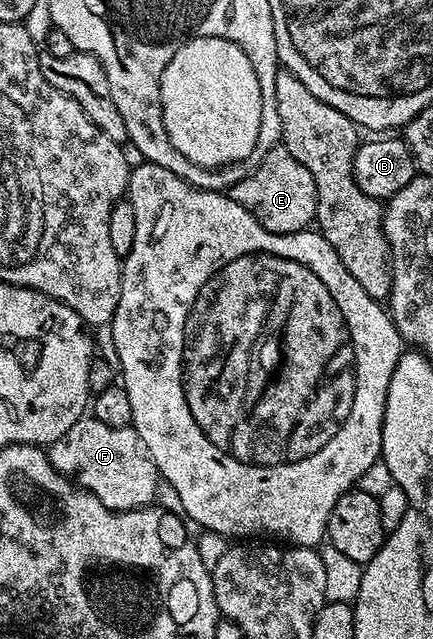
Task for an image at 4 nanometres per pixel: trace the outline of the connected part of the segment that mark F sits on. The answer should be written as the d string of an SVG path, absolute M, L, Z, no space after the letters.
M85 414L49 446L49 455L52 466L61 475L73 478L74 483L93 493L109 510L128 512L156 503L161 477L134 427L107 426L93 414Z

